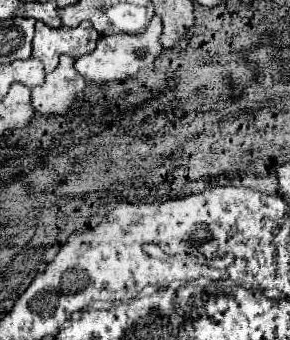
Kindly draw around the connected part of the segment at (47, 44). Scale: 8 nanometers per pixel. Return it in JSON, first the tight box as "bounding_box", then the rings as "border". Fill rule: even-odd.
{"bounding_box":[33,20,99,74],"border":[[[87,20],[77,28],[49,28],[43,22],[37,22],[33,38],[33,58],[37,58],[45,66],[45,74],[49,74],[57,68],[61,54],[79,58],[95,50],[97,40],[99,34]]]}

